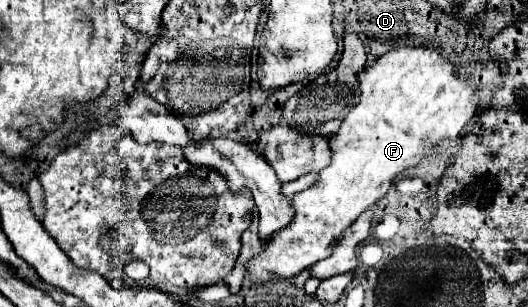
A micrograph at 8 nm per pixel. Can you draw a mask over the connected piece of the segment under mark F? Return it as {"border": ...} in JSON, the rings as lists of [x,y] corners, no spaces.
{"border":[[[433,42],[421,46],[405,46],[401,50],[383,54],[357,74],[357,82],[361,88],[361,98],[359,104],[353,106],[345,116],[339,132],[331,138],[331,164],[319,172],[319,182],[313,188],[293,196],[293,222],[287,228],[275,232],[265,248],[247,264],[253,284],[265,284],[271,282],[271,278],[291,278],[315,262],[331,256],[345,228],[349,228],[361,212],[385,196],[395,180],[399,180],[407,170],[415,168],[423,156],[429,156],[435,150],[435,146],[439,146],[443,140],[459,138],[463,128],[481,108],[477,96],[479,82],[461,78],[457,74],[455,62],[445,56],[439,46],[433,46]]]}

